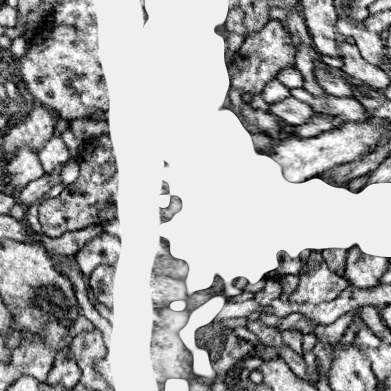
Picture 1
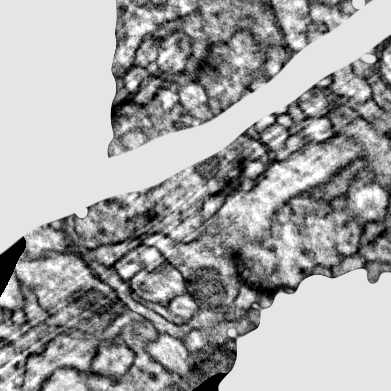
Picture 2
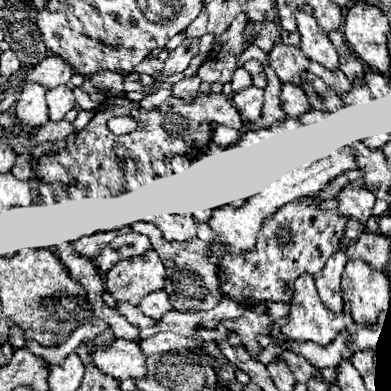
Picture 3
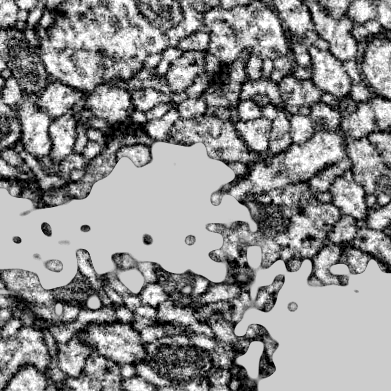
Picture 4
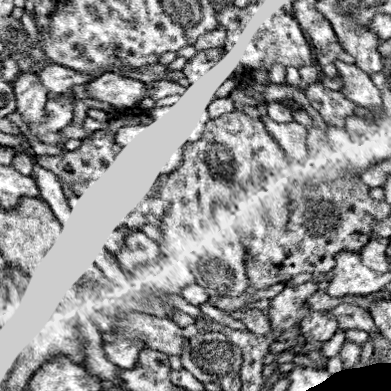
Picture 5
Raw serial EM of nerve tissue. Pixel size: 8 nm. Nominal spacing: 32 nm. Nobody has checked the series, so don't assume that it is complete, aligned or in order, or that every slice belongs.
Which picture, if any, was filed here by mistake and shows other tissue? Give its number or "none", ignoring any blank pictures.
none

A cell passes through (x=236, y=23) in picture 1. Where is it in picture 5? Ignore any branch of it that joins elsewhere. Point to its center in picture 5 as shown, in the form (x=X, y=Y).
(x=215, y=39)

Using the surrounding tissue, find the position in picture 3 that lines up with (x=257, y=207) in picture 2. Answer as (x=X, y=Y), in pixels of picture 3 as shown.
(x=246, y=224)

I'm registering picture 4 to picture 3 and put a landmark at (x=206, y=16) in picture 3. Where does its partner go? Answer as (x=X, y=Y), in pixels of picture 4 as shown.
(x=210, y=35)

